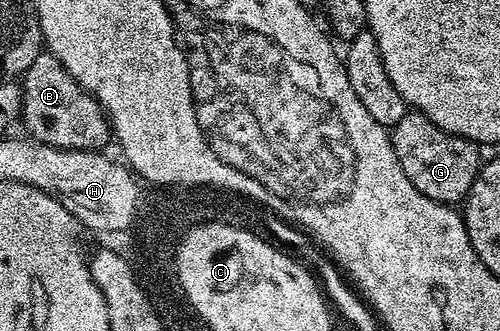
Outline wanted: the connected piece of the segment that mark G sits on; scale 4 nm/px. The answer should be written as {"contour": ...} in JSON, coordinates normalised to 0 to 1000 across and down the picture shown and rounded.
{"contour":[[[812,335],[806,360],[784,378],[782,411],[790,480],[798,480],[798,505],[806,505],[806,529],[822,541],[830,577],[888,619],[928,610],[966,495],[956,429],[886,396],[854,347],[832,335]]]}

